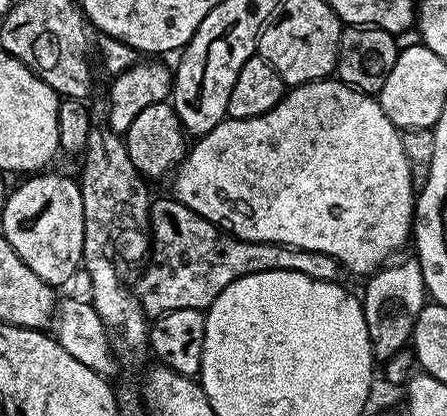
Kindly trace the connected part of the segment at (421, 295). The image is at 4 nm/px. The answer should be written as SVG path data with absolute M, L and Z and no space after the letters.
M409 256L402 262L390 261L368 275L365 294L361 298L363 316L367 320L367 336L371 340L373 357L378 363L387 363L400 350L410 345L415 320L427 304L427 291L421 262L415 256Z

